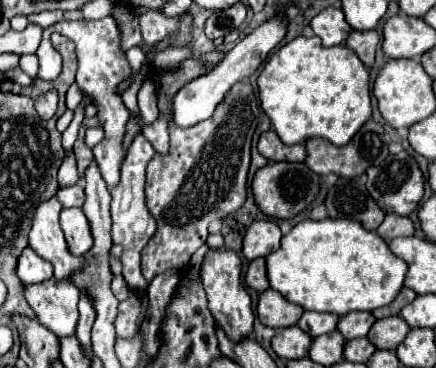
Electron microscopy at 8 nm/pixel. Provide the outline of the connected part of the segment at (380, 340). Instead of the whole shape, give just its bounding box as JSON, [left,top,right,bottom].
[367,317,409,351]

